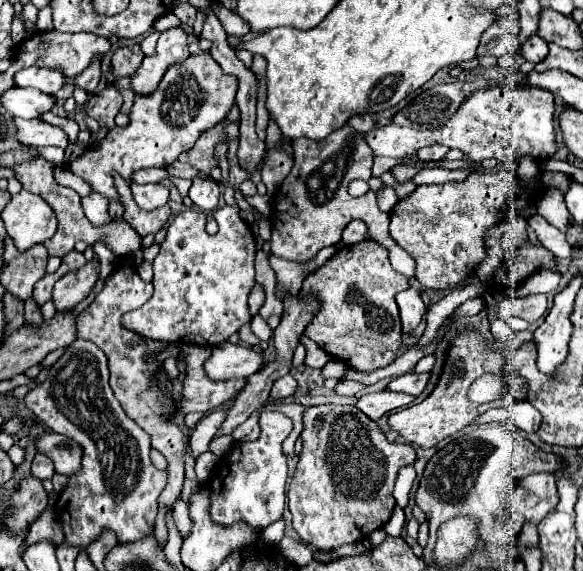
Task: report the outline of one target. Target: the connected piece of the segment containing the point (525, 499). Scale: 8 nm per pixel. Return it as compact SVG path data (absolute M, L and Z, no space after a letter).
M534 473L518 481L514 493L510 495L512 511L524 515L526 521L540 523L558 505L556 475Z

